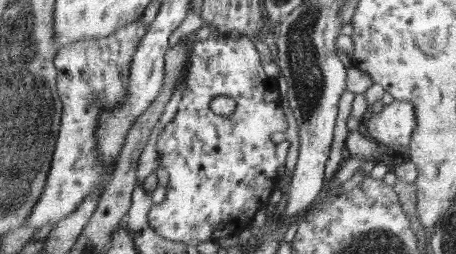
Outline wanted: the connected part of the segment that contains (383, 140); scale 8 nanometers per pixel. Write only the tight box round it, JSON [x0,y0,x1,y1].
[367,99,416,153]

